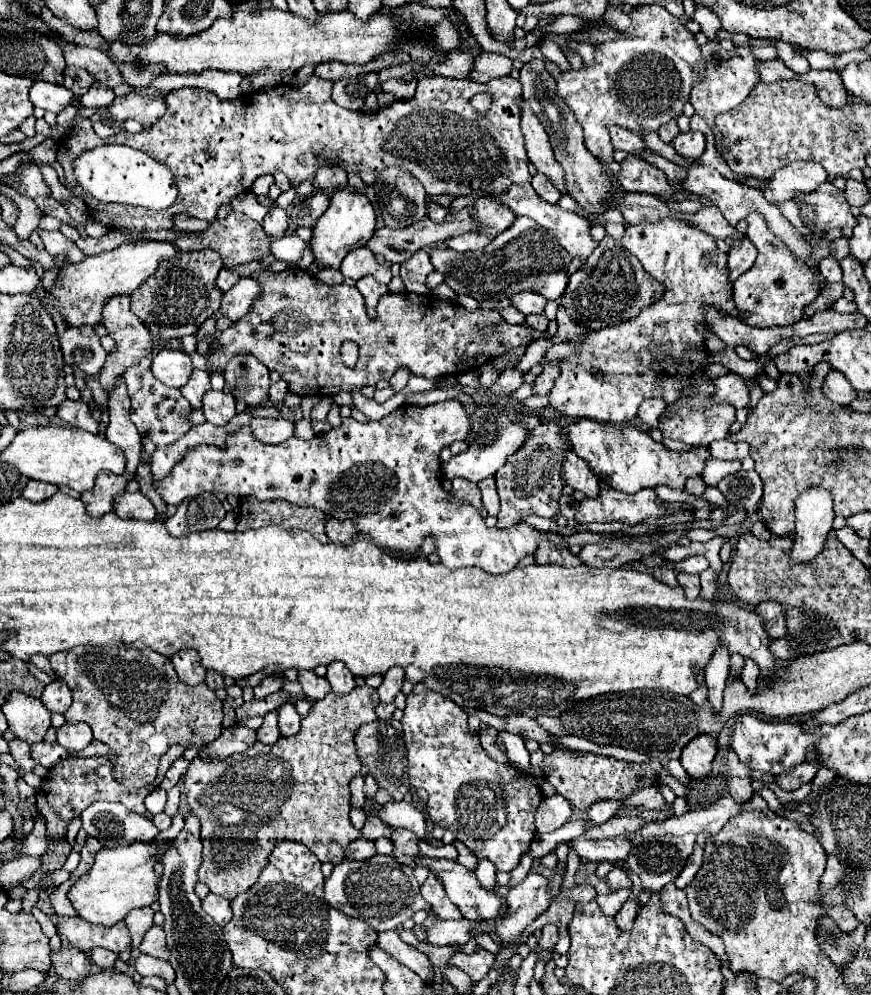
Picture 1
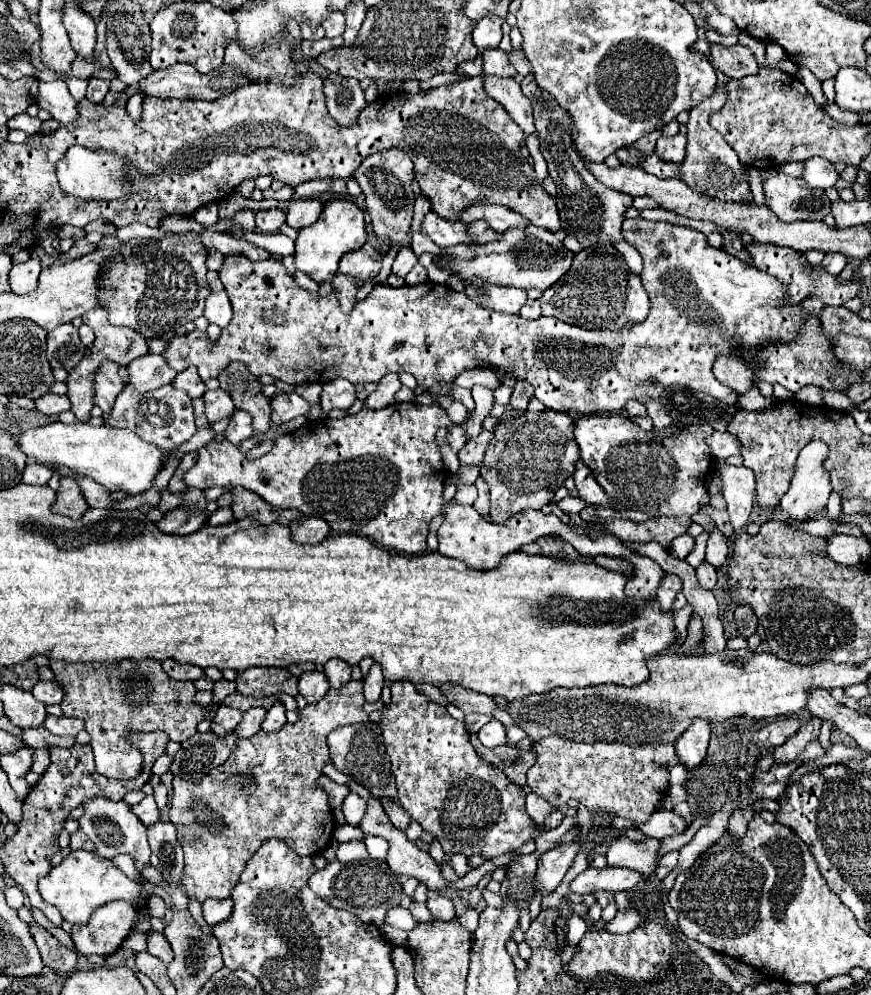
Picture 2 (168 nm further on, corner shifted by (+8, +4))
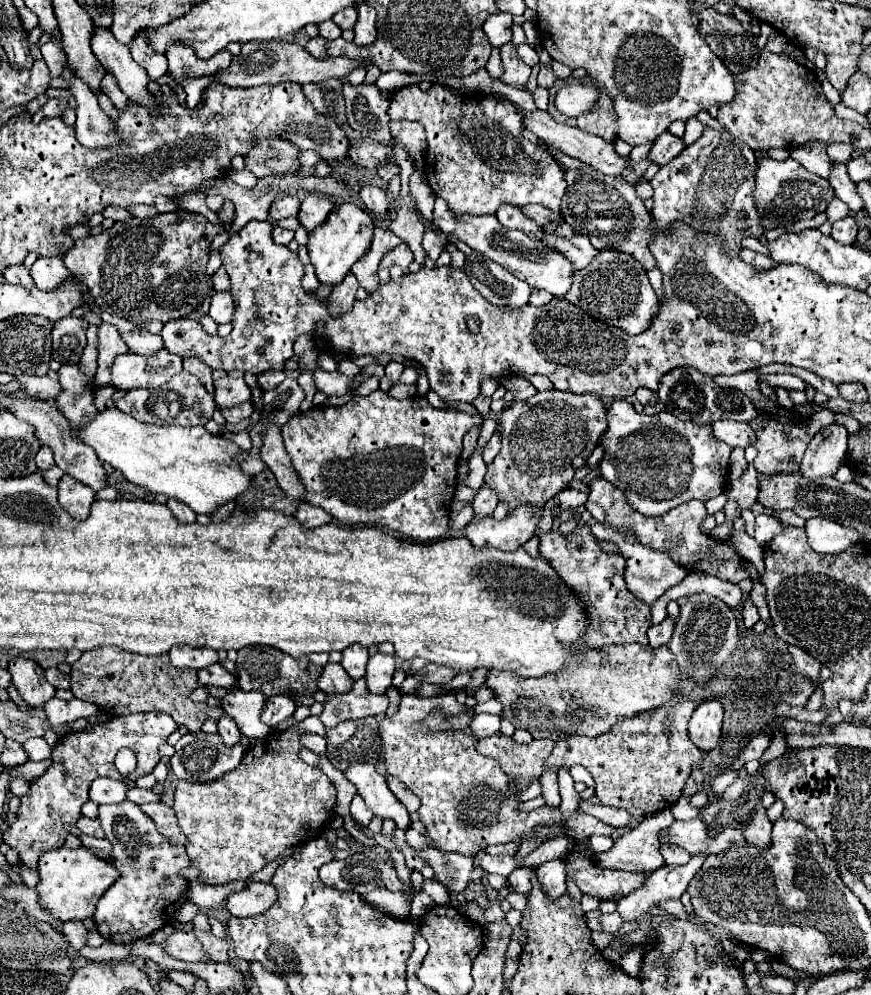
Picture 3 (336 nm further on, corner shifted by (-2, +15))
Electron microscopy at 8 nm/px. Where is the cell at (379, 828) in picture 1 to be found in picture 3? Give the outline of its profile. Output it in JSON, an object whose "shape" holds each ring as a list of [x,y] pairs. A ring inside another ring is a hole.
{"shape":[[[354,762],[346,768],[346,778],[358,788],[358,794],[364,798],[366,806],[378,818],[392,818],[398,828],[408,830],[410,818],[404,804],[390,792],[384,776],[380,776],[372,762]]]}

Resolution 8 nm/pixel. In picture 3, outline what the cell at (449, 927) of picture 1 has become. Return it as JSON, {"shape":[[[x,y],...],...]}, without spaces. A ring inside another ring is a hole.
{"shape":[[[380,886],[380,888],[376,888],[374,892],[366,894],[364,900],[366,900],[370,906],[380,908],[382,912],[386,912],[386,914],[390,914],[390,916],[394,916],[394,918],[408,918],[410,906],[406,904],[402,892],[390,892],[390,890],[386,890],[384,886]]]}

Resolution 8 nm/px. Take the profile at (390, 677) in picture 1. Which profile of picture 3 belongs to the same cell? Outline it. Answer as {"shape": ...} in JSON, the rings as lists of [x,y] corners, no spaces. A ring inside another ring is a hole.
{"shape":[[[376,652],[366,664],[366,686],[372,694],[384,694],[392,684],[394,674],[394,656]]]}

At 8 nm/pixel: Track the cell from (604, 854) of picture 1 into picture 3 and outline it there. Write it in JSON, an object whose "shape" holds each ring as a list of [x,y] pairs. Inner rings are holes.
{"shape":[[[700,818],[680,822],[676,820],[668,832],[664,830],[660,834],[660,842],[678,844],[690,852],[690,856],[710,856],[710,854],[722,854],[728,852],[734,846],[742,846],[746,838],[738,828],[728,828],[716,836],[706,834],[706,826]]]}

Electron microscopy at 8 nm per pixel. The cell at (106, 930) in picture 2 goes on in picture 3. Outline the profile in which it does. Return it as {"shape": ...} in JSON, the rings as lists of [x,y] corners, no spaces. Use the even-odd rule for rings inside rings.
{"shape":[[[120,802],[112,806],[100,806],[100,822],[106,832],[106,838],[112,842],[112,862],[120,872],[120,878],[106,890],[106,894],[100,898],[96,904],[94,920],[98,924],[98,932],[104,938],[112,938],[114,934],[130,934],[134,940],[146,938],[154,934],[158,928],[172,924],[176,920],[176,914],[182,904],[188,902],[186,890],[188,890],[188,880],[180,874],[182,868],[190,866],[190,858],[182,846],[174,846],[170,840],[166,840],[158,830],[156,824],[140,812],[140,808],[134,802]]]}

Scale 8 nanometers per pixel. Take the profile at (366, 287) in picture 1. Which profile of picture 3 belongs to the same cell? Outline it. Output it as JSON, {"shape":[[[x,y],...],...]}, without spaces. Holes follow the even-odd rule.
{"shape":[[[348,274],[338,286],[332,288],[332,294],[328,296],[328,312],[332,316],[340,316],[344,312],[350,312],[354,304],[354,294],[358,290],[358,280],[354,274]]]}

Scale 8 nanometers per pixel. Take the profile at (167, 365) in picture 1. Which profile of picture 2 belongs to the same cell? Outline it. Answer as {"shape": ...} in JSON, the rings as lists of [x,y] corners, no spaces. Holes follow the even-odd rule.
{"shape":[[[148,353],[144,357],[134,359],[128,365],[128,383],[132,383],[138,391],[154,391],[168,383],[172,383],[176,371],[168,367],[168,361],[162,355]]]}

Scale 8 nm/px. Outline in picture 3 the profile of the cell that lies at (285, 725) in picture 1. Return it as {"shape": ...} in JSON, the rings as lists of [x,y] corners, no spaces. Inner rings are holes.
{"shape":[[[270,696],[266,700],[266,708],[262,710],[262,722],[274,726],[286,718],[290,718],[296,710],[296,702],[290,696]]]}

